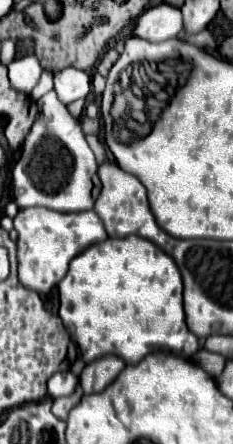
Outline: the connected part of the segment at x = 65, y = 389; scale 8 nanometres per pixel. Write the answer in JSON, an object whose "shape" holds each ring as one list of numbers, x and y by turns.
{"shape":[[67,370,67,372,55,372,49,380,47,380,47,390,51,398,59,398,59,396,69,396,75,392,79,378]]}

